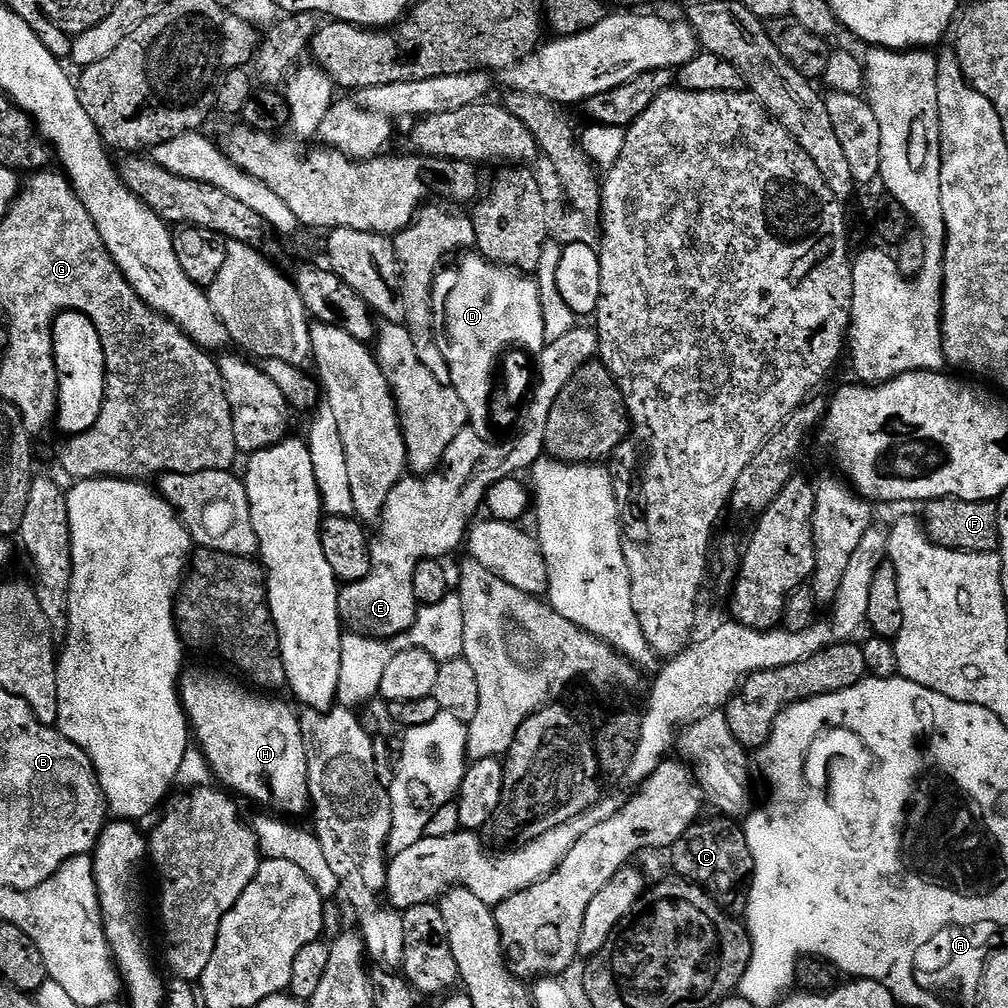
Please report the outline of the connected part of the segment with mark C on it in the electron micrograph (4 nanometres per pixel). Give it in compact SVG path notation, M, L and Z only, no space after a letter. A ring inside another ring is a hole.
M701 818L670 849L675 875L703 888L729 917L743 917L748 910L748 890L756 868L743 827L732 818Z

